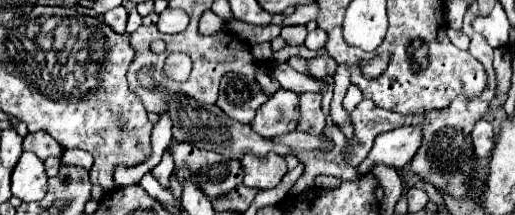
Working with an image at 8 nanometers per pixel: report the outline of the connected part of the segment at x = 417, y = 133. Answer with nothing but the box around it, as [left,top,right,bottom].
[358,127,422,173]

